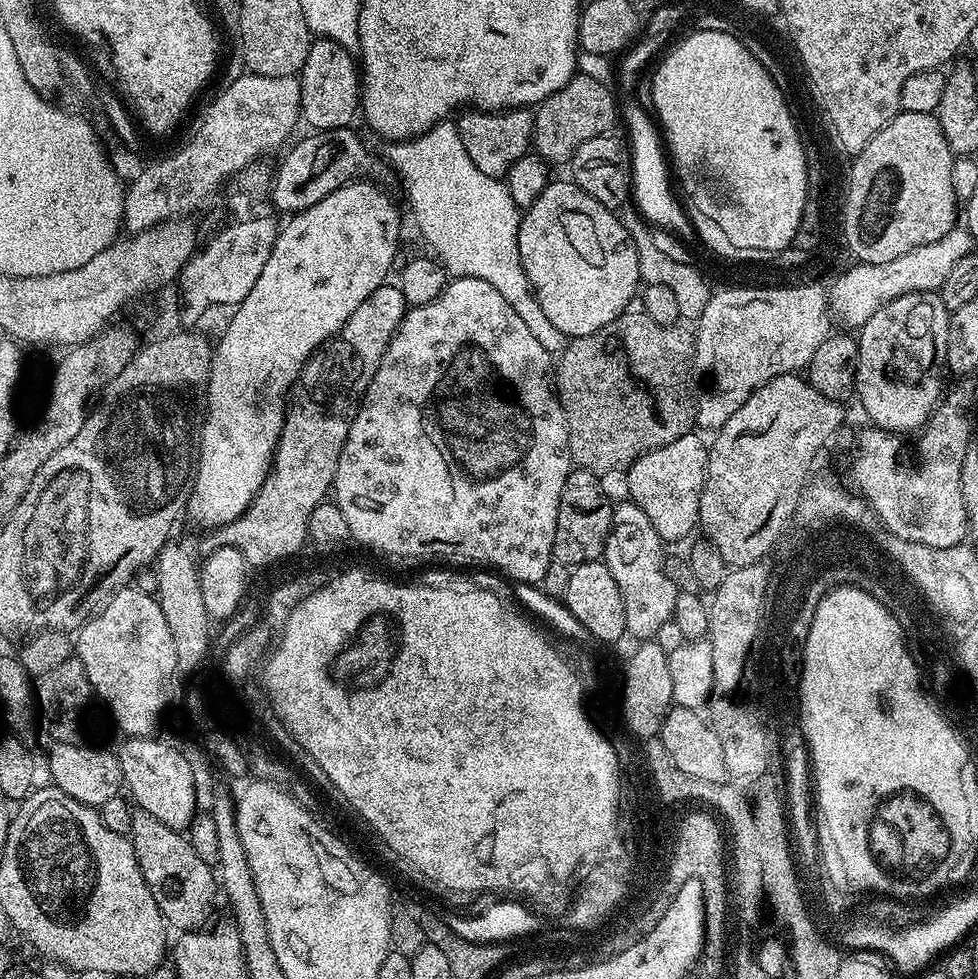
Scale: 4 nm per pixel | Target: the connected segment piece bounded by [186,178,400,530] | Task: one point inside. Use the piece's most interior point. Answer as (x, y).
(329, 258)

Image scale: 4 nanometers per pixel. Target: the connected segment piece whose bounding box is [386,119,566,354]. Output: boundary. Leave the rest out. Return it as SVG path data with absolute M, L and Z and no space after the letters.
M451 119L441 120L429 132L413 136L411 140L392 142L387 147L387 163L404 183L412 216L425 242L433 248L435 259L453 277L482 278L482 282L490 282L490 286L494 286L494 290L514 306L530 334L542 342L542 350L549 354L563 352L566 338L562 330L542 314L542 306L538 306L524 273L522 258L518 254L522 212L510 198L507 183L482 174L482 170L470 162L470 154L466 154L466 146L462 146L462 138Z

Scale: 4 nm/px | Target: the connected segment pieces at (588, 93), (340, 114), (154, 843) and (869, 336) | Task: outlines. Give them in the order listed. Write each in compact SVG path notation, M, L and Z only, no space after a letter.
M579 74L573 76L562 90L550 94L535 109L534 134L532 142L535 155L547 160L549 165L567 165L572 155L582 146L582 142L590 142L590 138L609 135L616 122L620 120L620 108L610 92L609 85L596 82L594 78L586 78Z
M323 38L313 39L312 45L310 46L310 50L306 54L306 62L302 66L302 70L298 74L298 79L300 82L300 114L303 120L303 123L306 125L309 124L309 129L325 132L326 130L334 130L335 128L347 128L353 122L352 119L357 119L358 113L361 111L360 106L360 89L362 87L362 72L358 67L358 60L355 55L349 49L343 48L341 44L338 42L334 42L333 40L325 40Z
M133 811L130 839L142 878L146 878L146 886L150 886L150 894L154 894L154 902L158 902L158 910L162 910L165 921L180 932L203 929L211 921L208 919L212 916L216 896L218 900L218 876L213 865L202 862L202 858L194 854L194 846L184 832L175 832L158 822L154 814Z
M907 292L882 306L864 323L863 328L858 332L858 362L856 363L856 391L855 395L860 396L860 404L864 407L864 412L869 416L871 423L875 427L884 429L888 432L905 434L904 432L919 433L924 425L928 423L928 417L936 409L936 405L942 399L945 391L944 376L946 377L946 346L948 345L948 322L950 313L942 302L942 298L936 292Z

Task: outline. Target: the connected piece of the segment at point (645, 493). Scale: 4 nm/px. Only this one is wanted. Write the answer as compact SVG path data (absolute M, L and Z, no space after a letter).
M689 434L658 450L650 450L646 454L642 454L626 470L631 503L637 504L642 510L642 514L646 514L646 518L650 518L650 526L654 526L661 541L684 540L692 531L697 531L700 523L700 499L708 469L708 450L709 445L705 441L703 444L696 434Z

